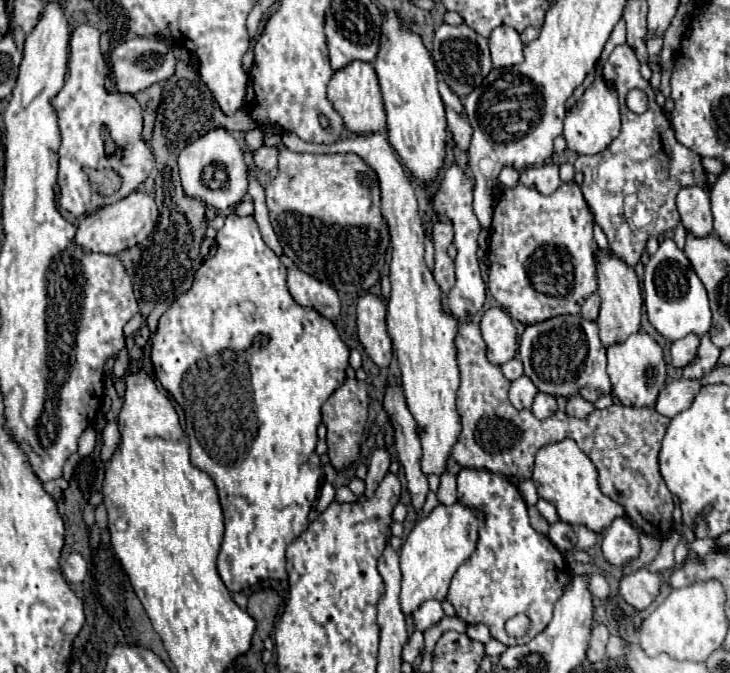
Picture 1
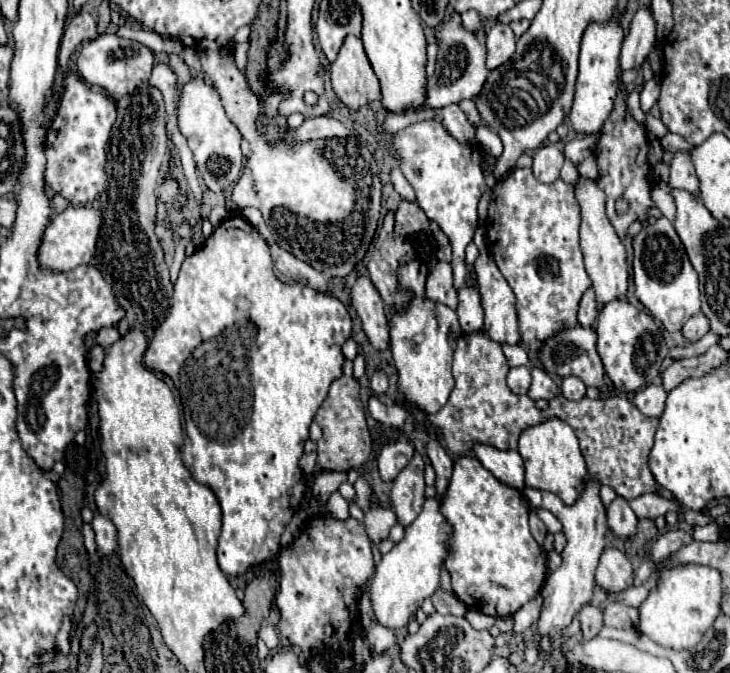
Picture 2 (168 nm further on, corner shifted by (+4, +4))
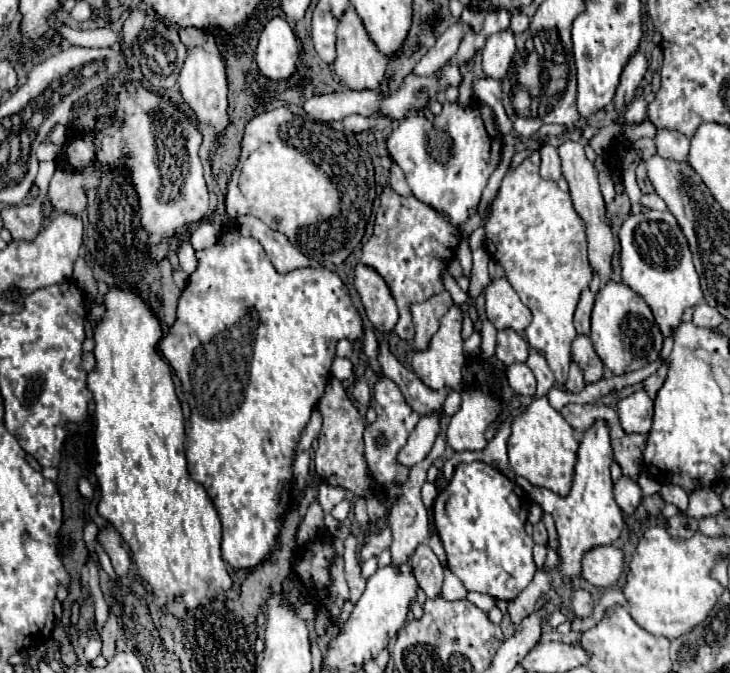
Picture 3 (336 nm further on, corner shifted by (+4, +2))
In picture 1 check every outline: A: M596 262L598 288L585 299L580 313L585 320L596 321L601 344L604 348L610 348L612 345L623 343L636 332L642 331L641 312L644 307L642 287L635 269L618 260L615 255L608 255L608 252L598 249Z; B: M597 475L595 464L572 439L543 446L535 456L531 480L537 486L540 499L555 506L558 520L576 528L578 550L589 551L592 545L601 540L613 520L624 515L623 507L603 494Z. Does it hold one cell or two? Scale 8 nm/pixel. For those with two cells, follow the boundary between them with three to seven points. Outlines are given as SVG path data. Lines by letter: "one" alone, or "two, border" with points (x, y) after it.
A: two, border (596, 290), (600, 299), (596, 321)
B: two, border (575, 527), (577, 525), (585, 525), (601, 535)

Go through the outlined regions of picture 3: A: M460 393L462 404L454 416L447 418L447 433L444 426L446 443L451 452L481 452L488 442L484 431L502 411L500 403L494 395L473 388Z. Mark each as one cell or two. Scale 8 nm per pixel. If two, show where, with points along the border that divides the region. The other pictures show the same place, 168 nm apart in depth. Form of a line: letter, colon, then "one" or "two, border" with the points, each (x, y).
A: one

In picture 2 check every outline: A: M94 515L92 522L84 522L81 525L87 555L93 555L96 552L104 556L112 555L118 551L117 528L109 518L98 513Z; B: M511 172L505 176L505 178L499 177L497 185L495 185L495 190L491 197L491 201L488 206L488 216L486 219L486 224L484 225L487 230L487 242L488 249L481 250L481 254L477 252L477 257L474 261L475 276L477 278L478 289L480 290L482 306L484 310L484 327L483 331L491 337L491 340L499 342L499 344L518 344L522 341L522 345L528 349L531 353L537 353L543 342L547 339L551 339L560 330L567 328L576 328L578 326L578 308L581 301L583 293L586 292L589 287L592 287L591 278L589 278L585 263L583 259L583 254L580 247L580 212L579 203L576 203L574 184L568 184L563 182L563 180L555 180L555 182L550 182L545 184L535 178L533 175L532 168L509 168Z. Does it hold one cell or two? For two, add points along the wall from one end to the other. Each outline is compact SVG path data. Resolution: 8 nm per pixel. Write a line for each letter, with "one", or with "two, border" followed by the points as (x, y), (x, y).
A: two, border (90, 522), (94, 537), (97, 551)
B: two, border (489, 250), (496, 267), (515, 296), (521, 340)

